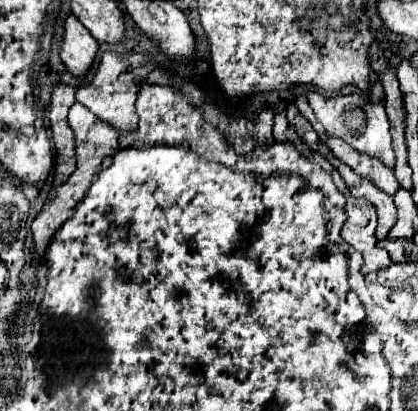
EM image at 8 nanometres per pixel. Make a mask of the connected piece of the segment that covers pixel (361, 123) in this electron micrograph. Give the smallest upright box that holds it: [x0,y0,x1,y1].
[307,90,395,168]

